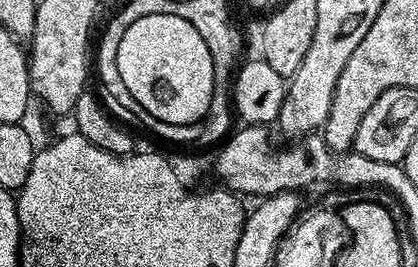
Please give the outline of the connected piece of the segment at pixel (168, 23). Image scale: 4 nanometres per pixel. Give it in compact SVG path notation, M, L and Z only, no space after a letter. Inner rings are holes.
M139 17L139 21L123 33L123 41L119 41L117 68L138 108L145 115L155 117L158 124L188 127L190 123L201 123L208 115L213 96L211 53L201 34L183 21L183 17Z

